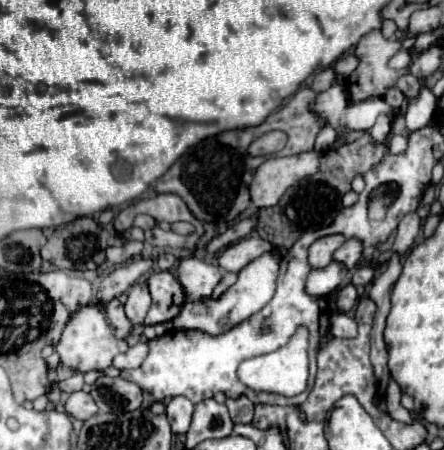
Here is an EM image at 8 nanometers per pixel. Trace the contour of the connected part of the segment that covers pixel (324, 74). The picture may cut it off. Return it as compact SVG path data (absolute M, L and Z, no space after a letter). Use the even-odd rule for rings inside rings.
M328 67L328 69L320 71L320 73L314 77L314 81L312 81L310 87L312 87L314 91L324 91L324 89L328 89L332 83L334 83L334 69Z

